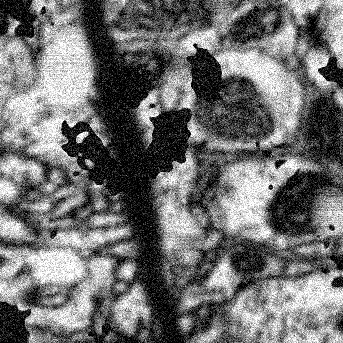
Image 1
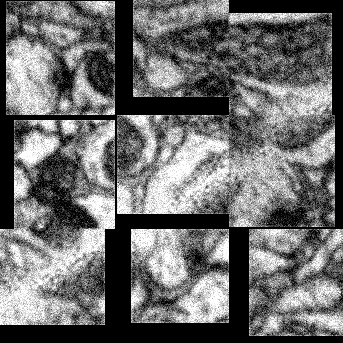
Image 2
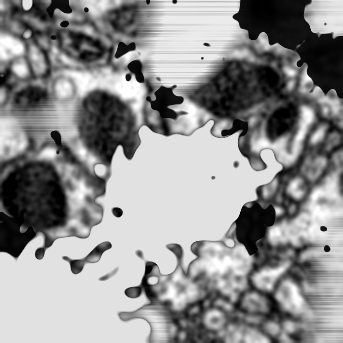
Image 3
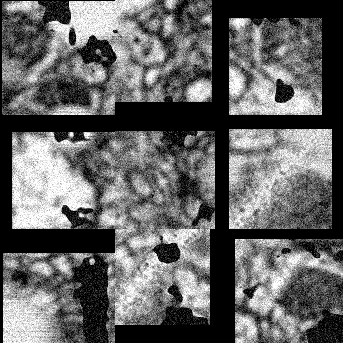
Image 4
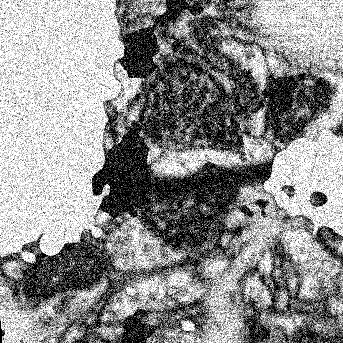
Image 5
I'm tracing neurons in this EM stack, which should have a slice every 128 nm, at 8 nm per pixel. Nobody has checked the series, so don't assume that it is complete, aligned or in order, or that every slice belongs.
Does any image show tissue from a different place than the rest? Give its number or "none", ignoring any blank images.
4

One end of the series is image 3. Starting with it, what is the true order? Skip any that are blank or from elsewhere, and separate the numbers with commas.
3, 1, 2, 5

